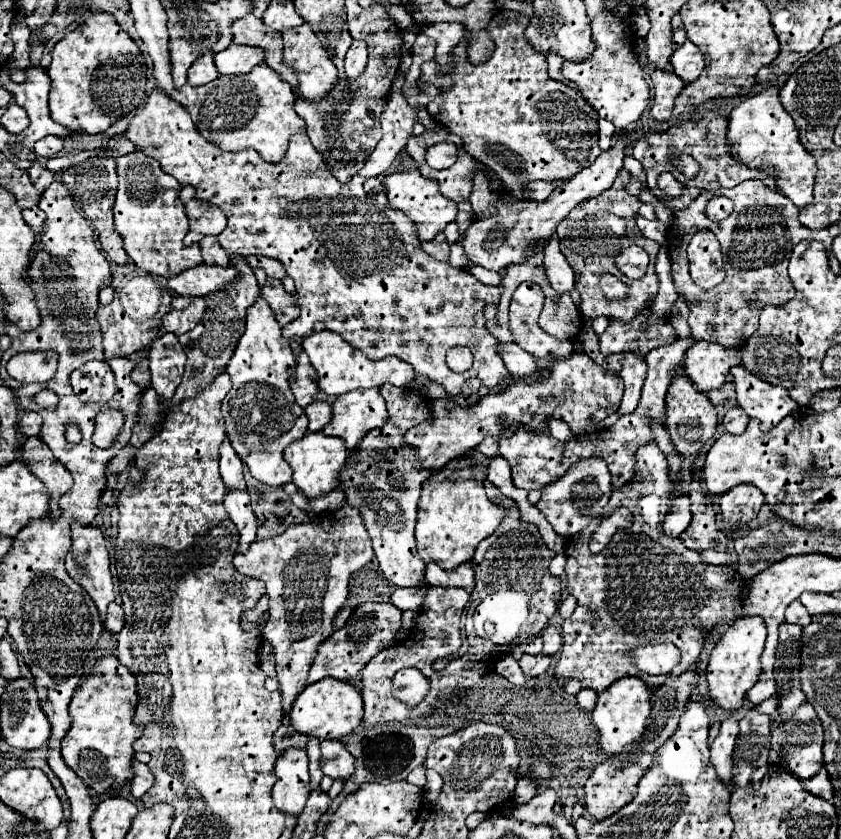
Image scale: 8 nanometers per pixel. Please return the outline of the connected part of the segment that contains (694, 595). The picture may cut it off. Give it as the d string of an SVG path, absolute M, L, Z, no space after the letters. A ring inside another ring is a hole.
M647 443L639 447L635 459L637 477L623 489L613 491L607 503L609 509L631 509L635 517L631 529L615 535L613 545L617 547L605 547L599 555L577 551L577 545L565 551L565 587L569 595L577 597L579 607L561 625L563 649L553 671L561 687L567 679L579 679L581 687L603 693L621 677L637 675L643 679L645 675L629 659L623 659L623 655L629 653L629 649L637 649L637 645L677 645L677 649L681 649L683 671L701 661L705 645L703 633L715 629L719 623L735 621L741 613L743 593L749 587L747 581L739 579L737 585L733 569L699 563L697 551L683 547L681 539L663 535L661 521L665 515L653 515L665 507L661 497L671 495L661 485L669 483L665 455L655 443ZM593 613L599 615L595 625L591 623Z

